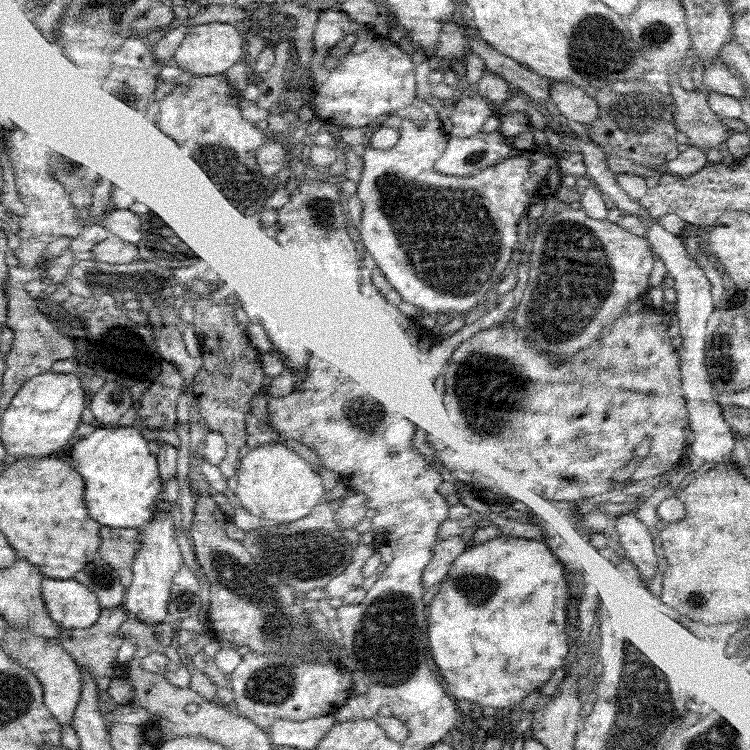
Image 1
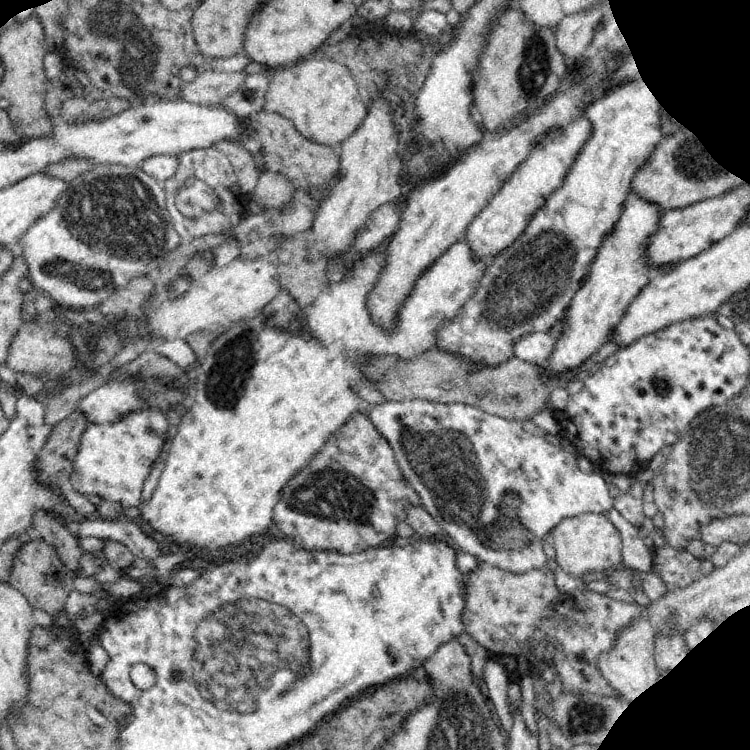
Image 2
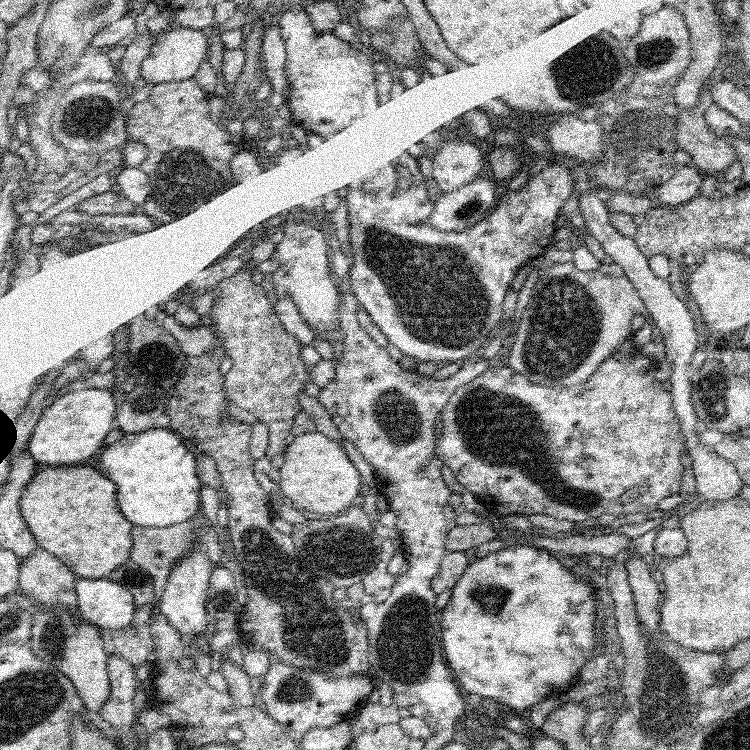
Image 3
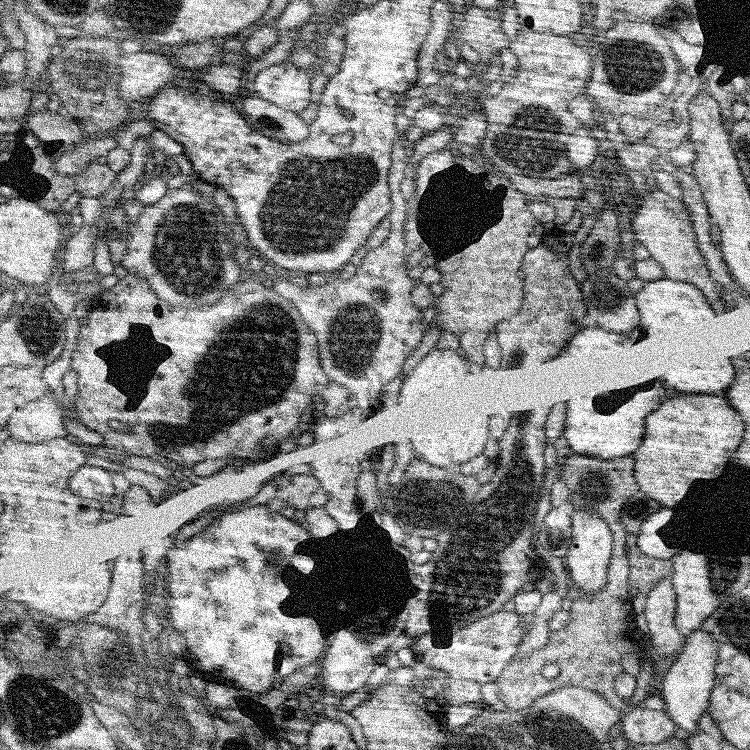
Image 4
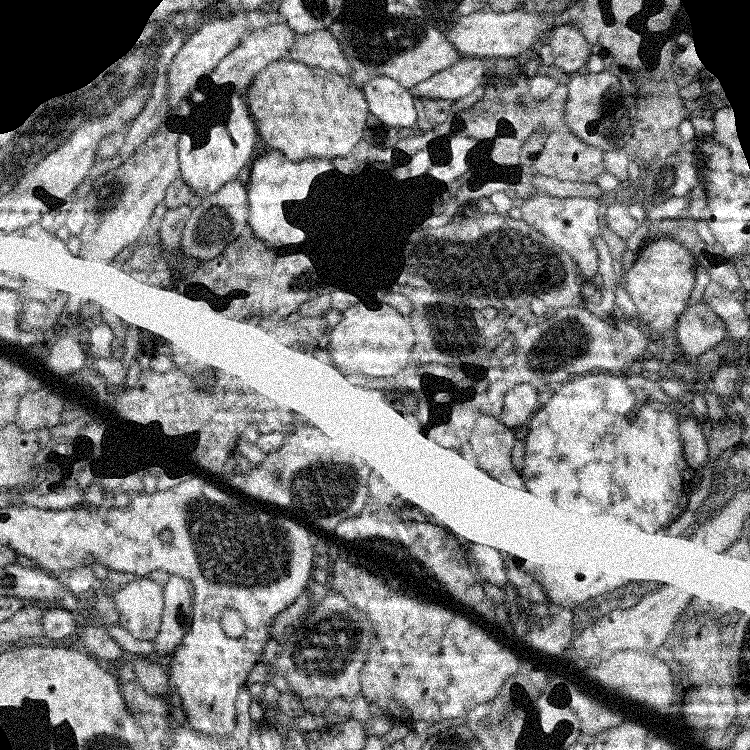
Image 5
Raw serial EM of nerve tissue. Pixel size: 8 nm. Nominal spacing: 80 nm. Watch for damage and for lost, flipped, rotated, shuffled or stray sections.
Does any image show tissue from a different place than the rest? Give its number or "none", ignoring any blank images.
2

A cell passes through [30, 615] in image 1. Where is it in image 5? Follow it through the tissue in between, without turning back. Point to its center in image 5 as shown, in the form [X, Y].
[323, 47]

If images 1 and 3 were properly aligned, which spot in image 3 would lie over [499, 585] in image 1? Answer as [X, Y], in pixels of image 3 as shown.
[508, 592]

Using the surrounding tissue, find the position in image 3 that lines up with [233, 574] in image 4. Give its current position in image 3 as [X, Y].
[537, 607]

